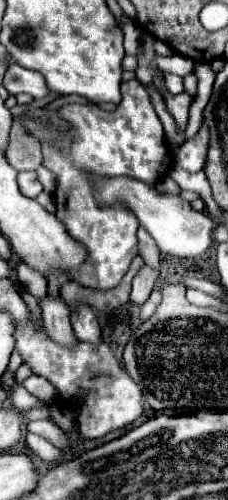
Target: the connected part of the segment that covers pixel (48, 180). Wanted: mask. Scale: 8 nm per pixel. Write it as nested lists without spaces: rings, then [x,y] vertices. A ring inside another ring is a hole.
[[[43,166],[36,168],[37,178],[43,186],[43,190],[47,193],[52,194],[56,189],[56,178],[55,176]]]

